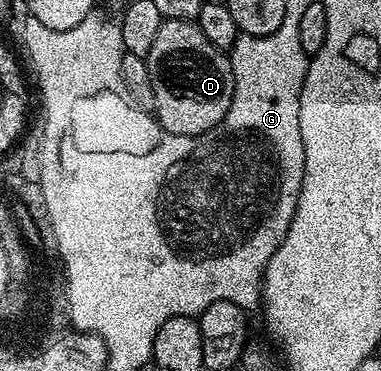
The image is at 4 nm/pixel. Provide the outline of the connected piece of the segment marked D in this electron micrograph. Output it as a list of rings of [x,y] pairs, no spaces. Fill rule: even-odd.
[[[164,20],[153,50],[145,58],[153,82],[156,120],[169,134],[200,136],[225,118],[233,102],[235,79],[231,58],[201,34],[198,23],[190,20]]]

